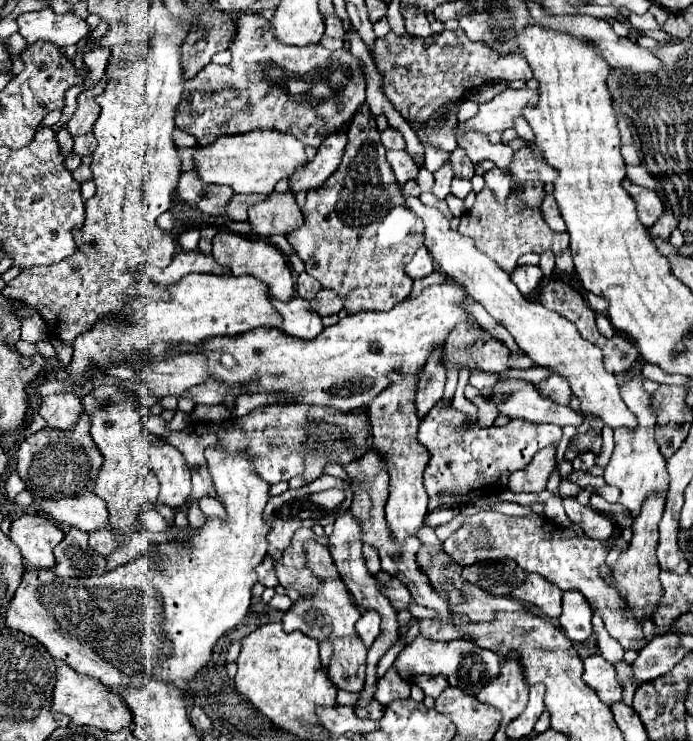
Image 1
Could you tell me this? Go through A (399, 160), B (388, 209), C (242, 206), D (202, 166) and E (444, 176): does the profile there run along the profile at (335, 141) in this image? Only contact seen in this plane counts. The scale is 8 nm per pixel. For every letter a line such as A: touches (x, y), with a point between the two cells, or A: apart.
A: apart
B: touches (336, 167)
C: apart
D: touches (299, 168)
E: apart

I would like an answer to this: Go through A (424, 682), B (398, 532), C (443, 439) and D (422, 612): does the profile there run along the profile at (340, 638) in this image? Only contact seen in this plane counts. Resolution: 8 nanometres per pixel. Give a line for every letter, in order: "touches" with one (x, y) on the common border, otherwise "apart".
A: apart
B: apart
C: apart
D: apart

